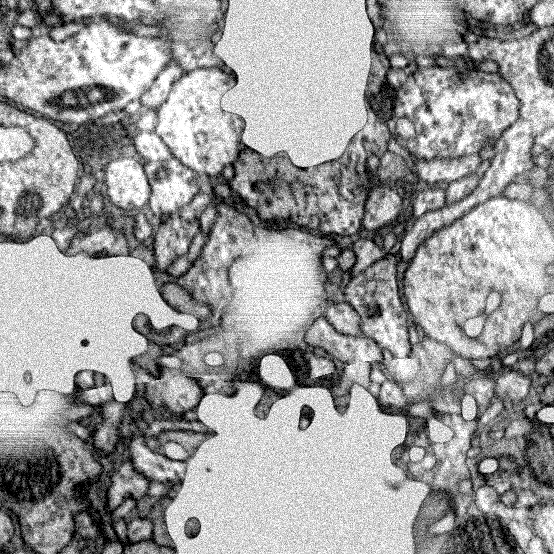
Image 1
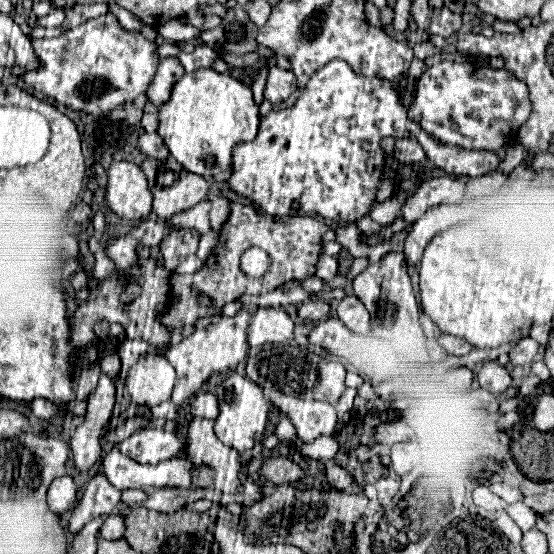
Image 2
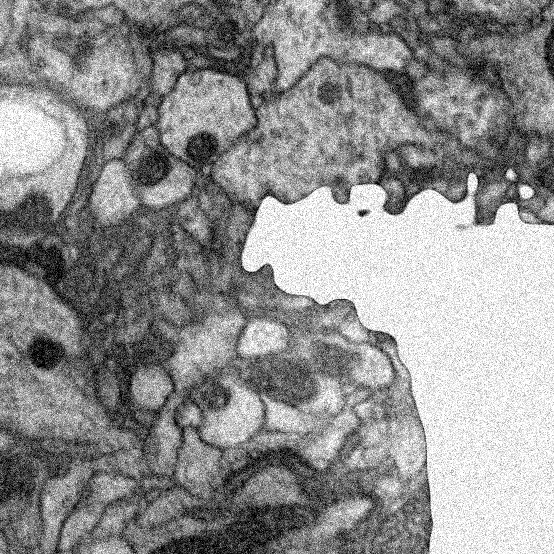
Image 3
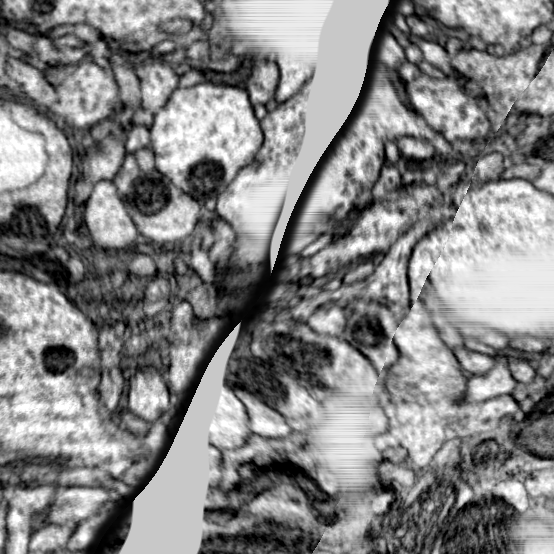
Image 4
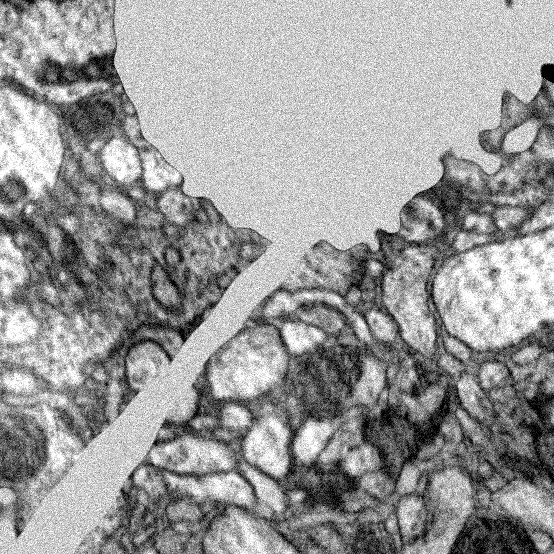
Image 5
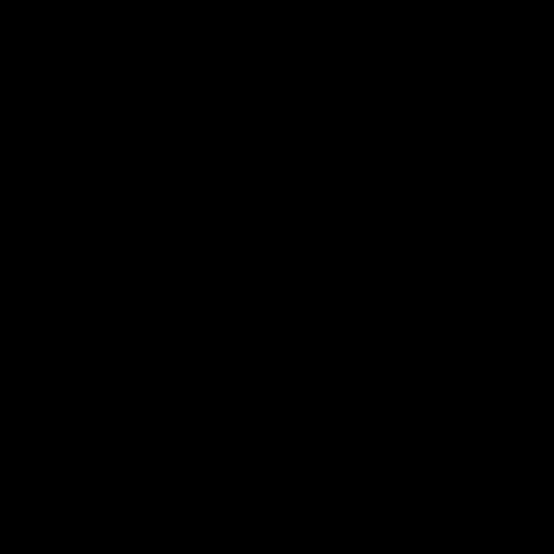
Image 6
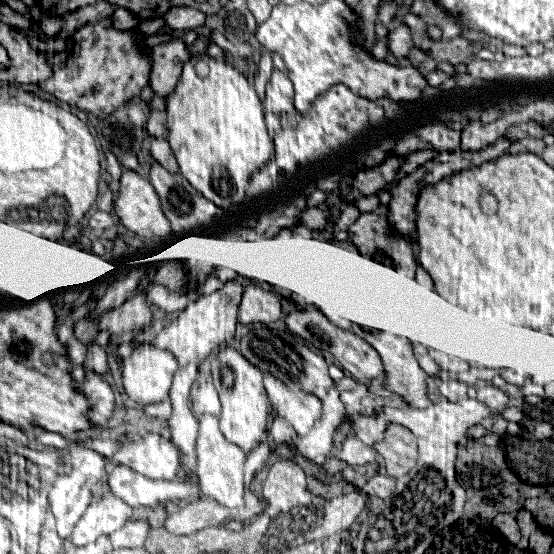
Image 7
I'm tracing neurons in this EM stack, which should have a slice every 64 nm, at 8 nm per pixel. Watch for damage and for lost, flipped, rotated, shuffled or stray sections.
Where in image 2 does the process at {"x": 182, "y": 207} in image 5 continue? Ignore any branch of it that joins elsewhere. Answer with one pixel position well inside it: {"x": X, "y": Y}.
{"x": 180, "y": 243}

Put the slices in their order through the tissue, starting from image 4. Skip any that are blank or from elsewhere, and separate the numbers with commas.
4, 3, 7, 2, 1, 5

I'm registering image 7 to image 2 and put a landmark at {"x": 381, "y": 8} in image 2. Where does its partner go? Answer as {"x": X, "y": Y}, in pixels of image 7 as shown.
{"x": 380, "y": 34}

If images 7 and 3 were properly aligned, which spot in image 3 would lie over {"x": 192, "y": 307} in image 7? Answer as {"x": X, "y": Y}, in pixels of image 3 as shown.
{"x": 190, "y": 341}

